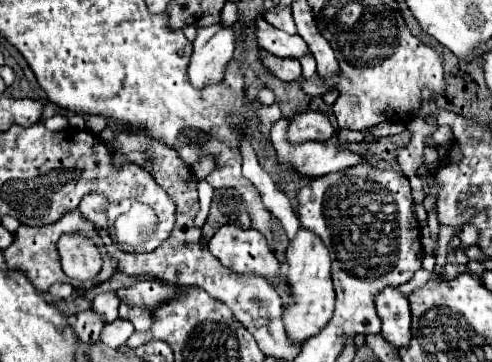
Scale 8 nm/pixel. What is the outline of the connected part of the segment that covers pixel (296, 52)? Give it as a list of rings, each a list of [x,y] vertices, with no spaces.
[[[257,17],[257,27],[267,27],[267,33],[275,33],[275,57],[283,59],[303,59],[305,55],[311,55],[307,43],[299,35],[287,35],[273,25],[269,25],[263,17]]]

